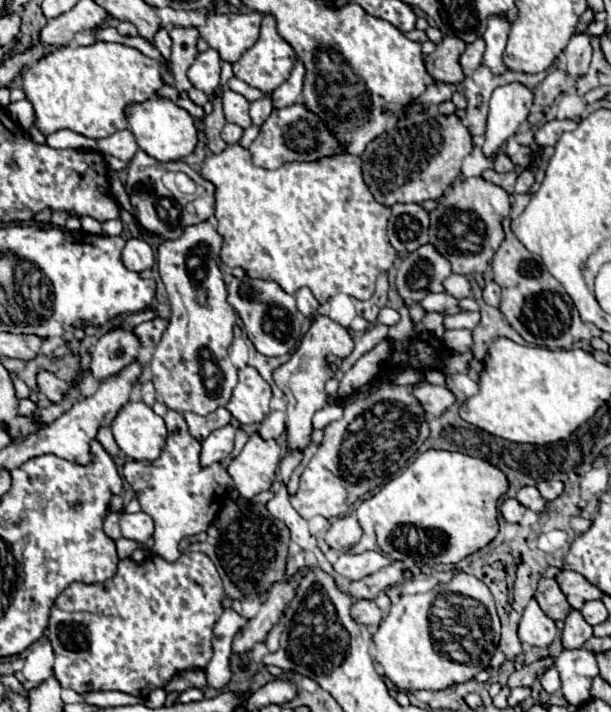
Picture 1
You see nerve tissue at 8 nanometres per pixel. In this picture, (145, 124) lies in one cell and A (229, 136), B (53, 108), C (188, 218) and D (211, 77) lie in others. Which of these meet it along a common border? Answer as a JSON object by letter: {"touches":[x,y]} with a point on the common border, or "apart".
{"A":"apart","B":{"touches":[135,103]},"C":{"touches":[153,157]},"D":"apart"}

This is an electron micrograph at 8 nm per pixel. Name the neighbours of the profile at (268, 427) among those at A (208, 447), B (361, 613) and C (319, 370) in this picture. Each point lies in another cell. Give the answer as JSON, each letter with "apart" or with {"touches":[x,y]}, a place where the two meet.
{"A":"apart","B":"apart","C":{"touches":[286,420]}}

